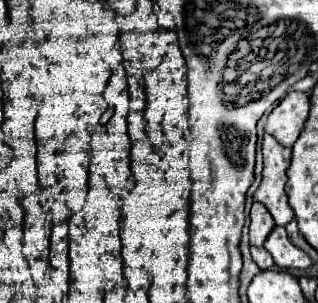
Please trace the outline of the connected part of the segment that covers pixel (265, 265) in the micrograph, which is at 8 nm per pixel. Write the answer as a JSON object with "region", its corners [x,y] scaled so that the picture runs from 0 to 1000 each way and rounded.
{"region":[[[792,815],[792,855],[805,861],[805,875],[818,888],[855,888],[862,881],[862,861],[855,861],[855,842],[830,822],[830,815]]]}

